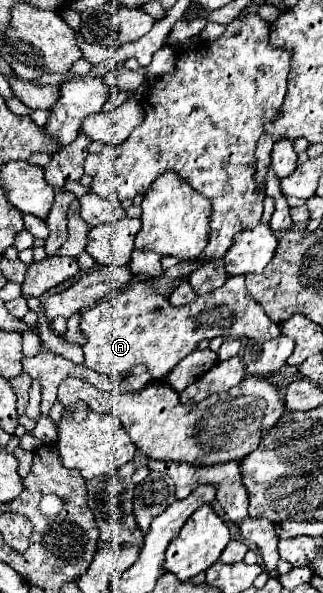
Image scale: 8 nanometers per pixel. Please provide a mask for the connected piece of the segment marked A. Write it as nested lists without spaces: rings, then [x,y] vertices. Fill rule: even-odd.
[[[230,276],[222,288],[206,296],[198,296],[194,304],[188,304],[186,308],[174,308],[168,304],[150,280],[138,282],[134,288],[120,292],[114,300],[102,300],[102,304],[88,308],[82,314],[80,328],[88,340],[84,346],[86,368],[114,376],[136,364],[144,364],[154,380],[166,378],[170,368],[174,368],[182,356],[190,354],[204,338],[230,336],[272,340],[274,336],[280,336],[278,324],[266,316],[264,308],[246,290],[244,276]]]

